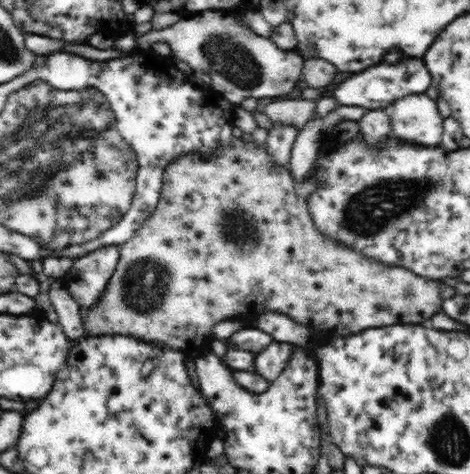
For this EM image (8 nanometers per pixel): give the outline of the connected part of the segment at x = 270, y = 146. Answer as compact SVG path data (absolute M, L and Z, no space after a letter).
M273 123L267 137L266 151L270 153L276 167L285 167L290 160L292 144L299 134L297 126Z

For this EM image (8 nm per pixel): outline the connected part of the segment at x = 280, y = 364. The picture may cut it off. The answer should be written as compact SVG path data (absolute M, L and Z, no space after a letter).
M272 342L263 352L255 355L255 373L274 382L289 366L294 353L294 345Z

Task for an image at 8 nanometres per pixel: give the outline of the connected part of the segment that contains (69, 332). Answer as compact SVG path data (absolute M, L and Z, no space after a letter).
M58 279L51 281L49 299L58 315L58 324L62 327L66 339L68 341L84 339L87 333L82 325L82 309Z

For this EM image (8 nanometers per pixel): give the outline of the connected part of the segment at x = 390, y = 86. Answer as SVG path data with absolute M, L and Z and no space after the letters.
M410 58L394 64L384 62L368 67L364 72L360 71L345 79L333 90L332 97L336 98L340 105L361 106L368 110L386 109L395 100L425 93L432 86L432 74L426 68L423 60Z

